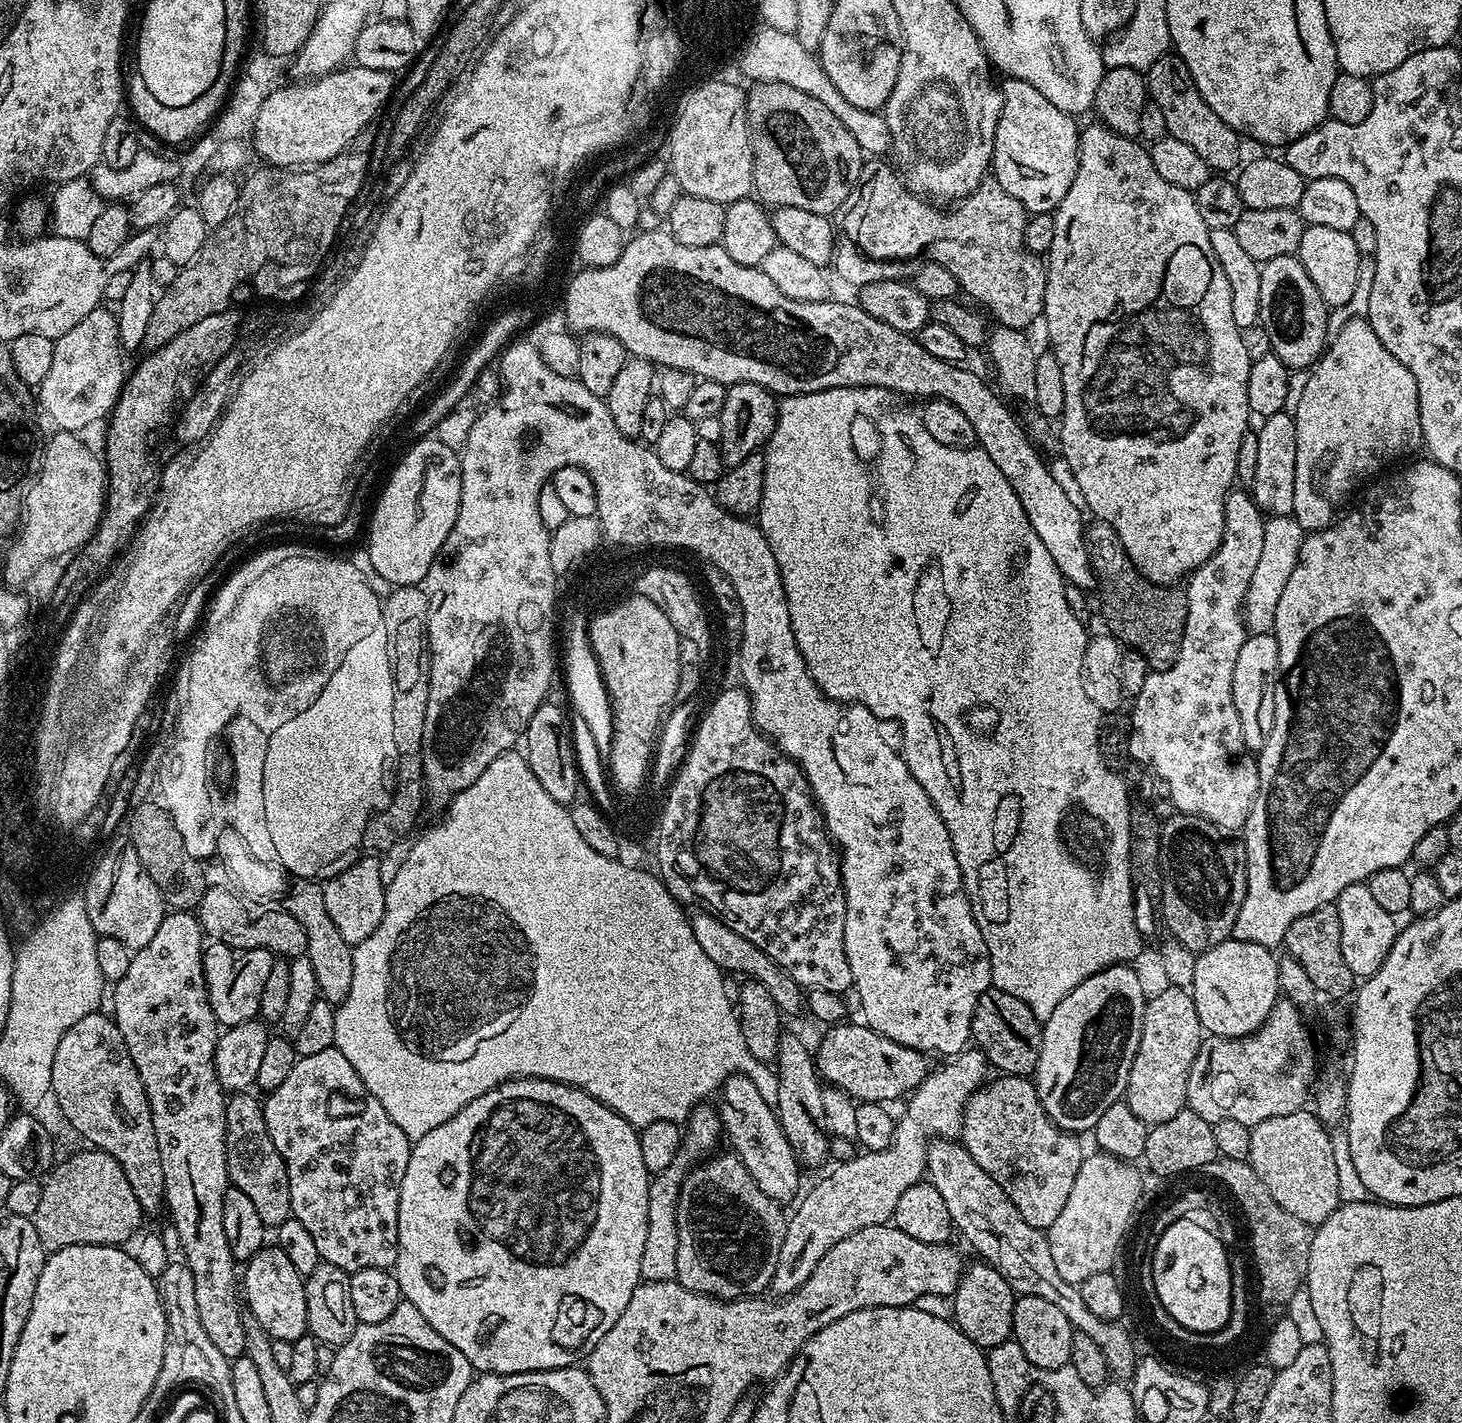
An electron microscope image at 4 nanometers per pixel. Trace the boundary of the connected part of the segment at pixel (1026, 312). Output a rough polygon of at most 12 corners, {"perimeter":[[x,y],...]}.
{"perimeter":[[865,159],[837,274],[907,281],[925,262],[997,325],[1044,314],[1029,213],[995,178],[939,212]]}

